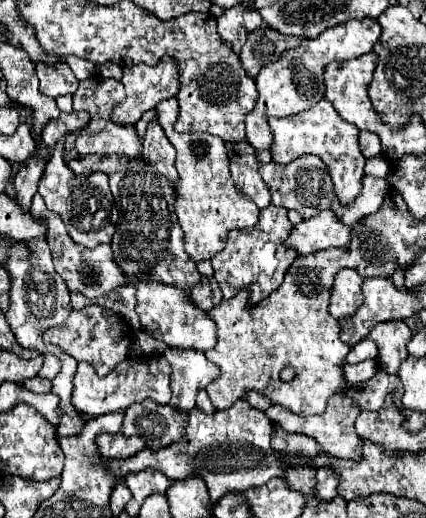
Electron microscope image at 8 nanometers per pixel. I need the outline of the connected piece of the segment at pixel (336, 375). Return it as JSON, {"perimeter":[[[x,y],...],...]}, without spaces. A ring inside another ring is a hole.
{"perimeter":[[[348,247],[342,249],[324,249],[312,255],[300,255],[294,259],[294,263],[288,267],[286,277],[282,285],[270,293],[270,297],[262,299],[258,305],[250,305],[250,291],[238,291],[232,299],[222,299],[214,311],[208,311],[208,315],[214,319],[218,329],[218,341],[216,347],[206,351],[206,357],[210,357],[220,367],[220,377],[206,387],[210,401],[216,409],[226,409],[234,401],[242,399],[246,391],[258,391],[260,395],[266,395],[270,403],[282,405],[298,415],[318,415],[324,411],[326,401],[330,395],[336,395],[338,391],[348,387],[346,375],[344,375],[344,359],[348,351],[352,349],[348,343],[342,343],[340,339],[340,327],[338,321],[328,313],[328,297],[332,291],[334,275],[342,267],[350,267],[348,259]],[[282,367],[294,367],[296,375],[290,383],[280,379]]]}

